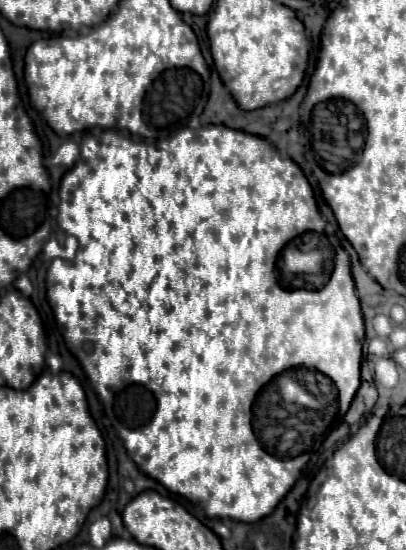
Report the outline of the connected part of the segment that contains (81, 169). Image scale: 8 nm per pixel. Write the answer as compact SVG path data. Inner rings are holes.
M204 126L198 130L186 128L186 130L180 130L176 136L172 136L164 142L158 142L158 144L134 142L130 136L124 136L122 132L108 130L108 132L103 132L101 138L88 136L82 140L80 158L62 176L58 194L60 194L58 242L62 246L66 236L74 236L78 240L78 252L72 260L62 260L62 258L52 260L48 274L46 274L48 304L54 312L56 322L64 328L64 342L66 342L68 350L82 364L98 398L102 400L106 416L110 418L118 436L124 440L128 456L132 456L136 466L146 476L158 480L166 490L180 494L180 496L188 498L192 504L200 506L208 518L232 518L238 522L254 522L254 520L260 520L262 516L268 516L270 512L274 512L274 508L280 504L280 500L294 486L294 482L298 480L298 474L310 460L310 452L316 452L316 448L320 446L320 442L324 442L328 432L314 432L314 424L310 424L310 416L306 416L306 412L302 412L302 408L298 408L298 406L286 404L286 406L278 406L274 410L258 406L258 400L254 400L256 394L260 398L258 390L292 367L299 366L326 372L326 376L330 376L330 380L338 388L338 404L340 404L338 412L346 414L346 410L360 386L364 320L362 320L360 302L358 302L356 290L354 290L352 266L348 253L338 247L334 260L334 248L328 244L326 252L324 252L322 272L316 274L318 278L326 278L324 272L332 268L330 282L326 282L322 290L278 288L276 261L285 245L292 238L308 231L325 232L326 222L320 218L320 212L318 212L318 206L316 206L316 200L314 200L314 194L312 194L312 188L310 188L306 176L302 174L298 164L294 164L288 158L282 160L280 154L276 152L276 148L268 140L246 134L246 132L232 130L226 126ZM252 416L258 416L258 420L274 420L274 424L282 424L282 428L286 428L286 432L294 432L294 446L272 446L272 448L268 448L266 444L260 446L260 442L256 440L256 436L252 432L252 424L250 424ZM294 448L298 448L298 452L302 452L306 448L308 453L296 456Z

